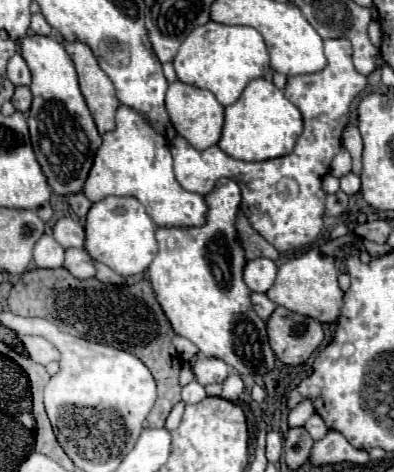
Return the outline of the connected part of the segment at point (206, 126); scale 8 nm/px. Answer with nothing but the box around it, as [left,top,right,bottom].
[166,81,224,151]

